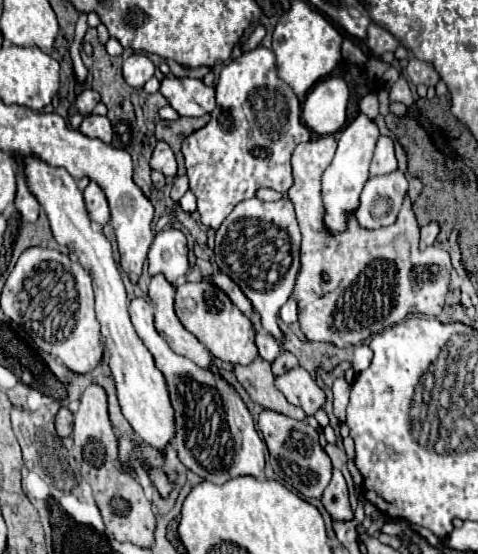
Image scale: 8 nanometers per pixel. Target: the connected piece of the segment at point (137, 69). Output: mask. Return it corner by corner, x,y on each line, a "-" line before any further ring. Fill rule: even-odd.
134,53
124,61
124,79
130,87
140,89
154,75
154,69
154,63
146,55

